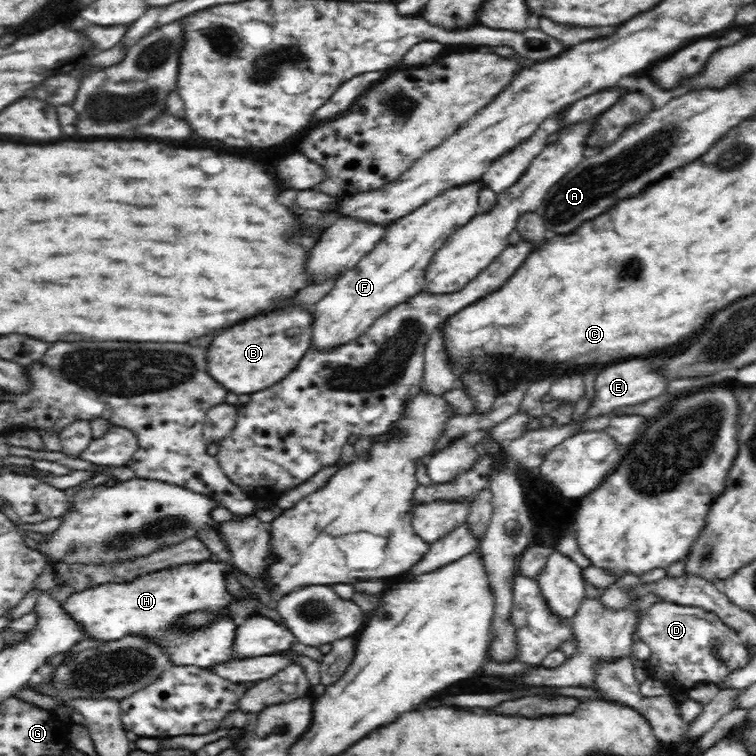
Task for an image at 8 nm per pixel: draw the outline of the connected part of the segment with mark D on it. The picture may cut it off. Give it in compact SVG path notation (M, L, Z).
M662 602L657 603L640 620L639 632L641 640L651 648L651 659L646 664L654 666L656 678L669 686L691 689L700 686L700 680L706 680L710 684L722 684L728 678L730 668L747 666L751 660L747 644L736 635L736 632L716 615L700 607L676 607Z

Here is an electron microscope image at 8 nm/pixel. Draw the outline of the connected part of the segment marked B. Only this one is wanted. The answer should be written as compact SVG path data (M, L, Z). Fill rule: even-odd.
M298 308L254 318L216 334L206 348L206 374L236 394L258 392L280 382L308 350L310 316Z

